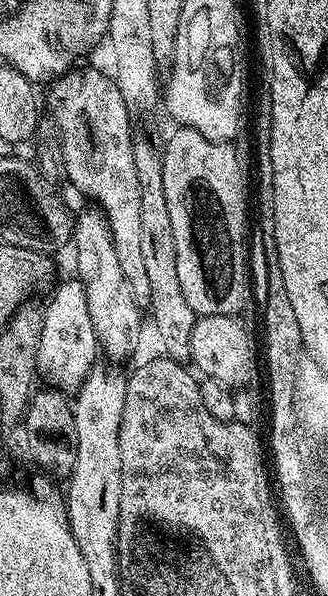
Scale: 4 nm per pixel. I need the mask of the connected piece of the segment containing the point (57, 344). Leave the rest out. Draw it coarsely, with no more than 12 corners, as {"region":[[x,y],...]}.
{"region":[[77,279],[44,305],[38,376],[73,395],[99,360]]}

